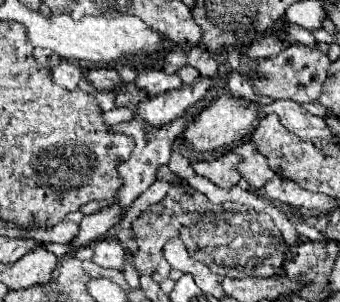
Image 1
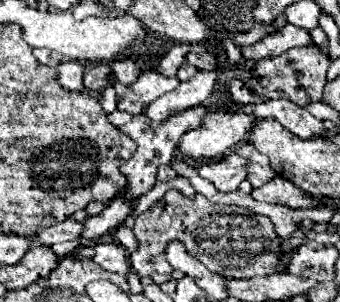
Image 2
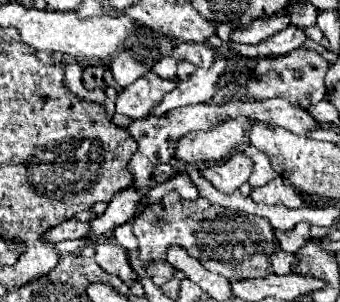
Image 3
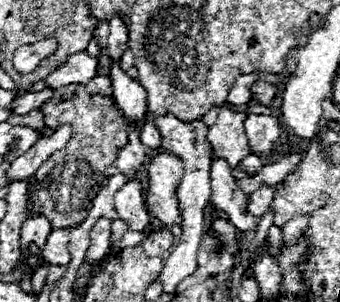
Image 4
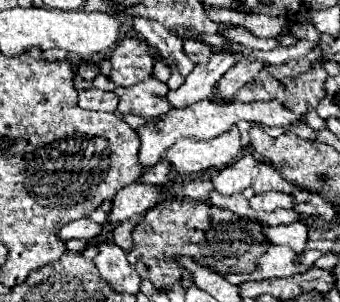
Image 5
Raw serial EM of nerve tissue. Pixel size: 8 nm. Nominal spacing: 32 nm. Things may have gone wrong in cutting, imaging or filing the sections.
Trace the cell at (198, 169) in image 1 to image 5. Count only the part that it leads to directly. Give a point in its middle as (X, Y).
(232, 180)

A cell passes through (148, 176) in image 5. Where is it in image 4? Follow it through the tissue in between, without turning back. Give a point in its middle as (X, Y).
(150, 138)

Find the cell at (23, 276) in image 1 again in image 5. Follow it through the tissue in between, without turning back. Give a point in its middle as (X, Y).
(67, 161)

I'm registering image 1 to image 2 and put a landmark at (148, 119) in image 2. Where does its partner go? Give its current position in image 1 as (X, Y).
(148, 119)

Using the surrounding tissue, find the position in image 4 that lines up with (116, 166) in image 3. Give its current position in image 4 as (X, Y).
(169, 95)

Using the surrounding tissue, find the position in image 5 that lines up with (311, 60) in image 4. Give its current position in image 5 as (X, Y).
(47, 37)

